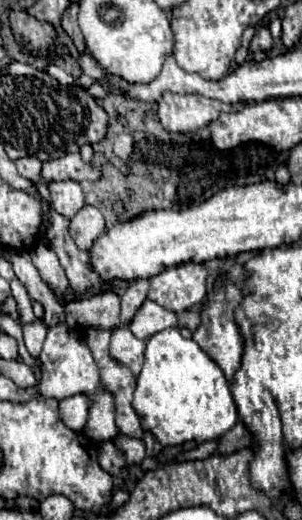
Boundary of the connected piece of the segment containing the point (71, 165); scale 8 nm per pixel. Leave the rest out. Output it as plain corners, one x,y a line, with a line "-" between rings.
66,154
58,160
48,160
42,166
42,180
54,182
54,180
76,180
76,182
92,182
98,180
100,172
98,168
84,164
80,154

